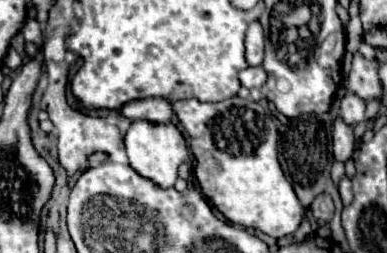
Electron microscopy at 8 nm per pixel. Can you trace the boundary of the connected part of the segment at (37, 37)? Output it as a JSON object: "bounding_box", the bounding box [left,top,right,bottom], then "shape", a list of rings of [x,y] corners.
{"bounding_box":[21,17,45,47],"shape":[[[27,17],[21,33],[23,33],[25,41],[31,41],[31,43],[35,43],[37,47],[43,47],[43,41],[45,41],[45,39],[43,39],[43,29],[41,29],[41,25],[39,25],[37,19]]]}

